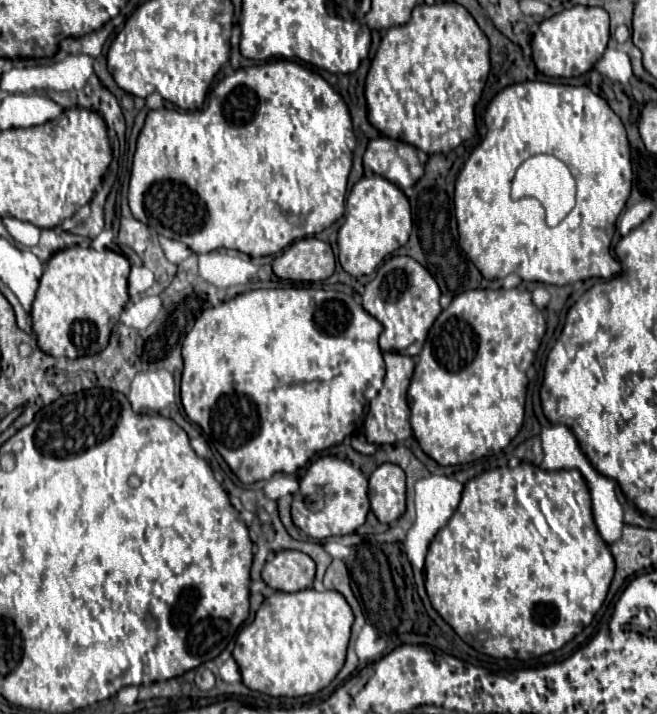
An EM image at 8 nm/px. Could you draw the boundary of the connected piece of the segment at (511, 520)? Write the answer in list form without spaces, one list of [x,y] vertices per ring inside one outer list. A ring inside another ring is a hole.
[[[526,462],[516,469],[498,467],[464,485],[456,513],[428,547],[424,569],[432,607],[462,641],[490,657],[530,659],[562,649],[592,623],[612,583],[614,557],[594,525],[590,491],[582,473],[576,469],[548,473]]]

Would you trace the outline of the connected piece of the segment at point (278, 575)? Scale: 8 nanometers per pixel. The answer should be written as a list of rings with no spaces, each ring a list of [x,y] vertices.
[[[280,551],[274,559],[266,561],[262,579],[278,591],[294,593],[312,587],[316,563],[302,551]]]

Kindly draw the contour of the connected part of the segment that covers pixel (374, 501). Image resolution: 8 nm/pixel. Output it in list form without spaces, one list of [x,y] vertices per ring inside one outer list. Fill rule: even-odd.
[[[394,463],[380,465],[370,475],[370,505],[380,523],[394,523],[406,511],[406,475]]]

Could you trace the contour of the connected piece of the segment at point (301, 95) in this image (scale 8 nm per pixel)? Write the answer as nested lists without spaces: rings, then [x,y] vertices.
[[[294,61],[238,69],[210,91],[206,105],[196,113],[170,109],[148,113],[136,143],[128,203],[138,221],[186,243],[194,253],[226,247],[250,257],[274,255],[344,215],[355,145],[346,103],[318,73]]]

